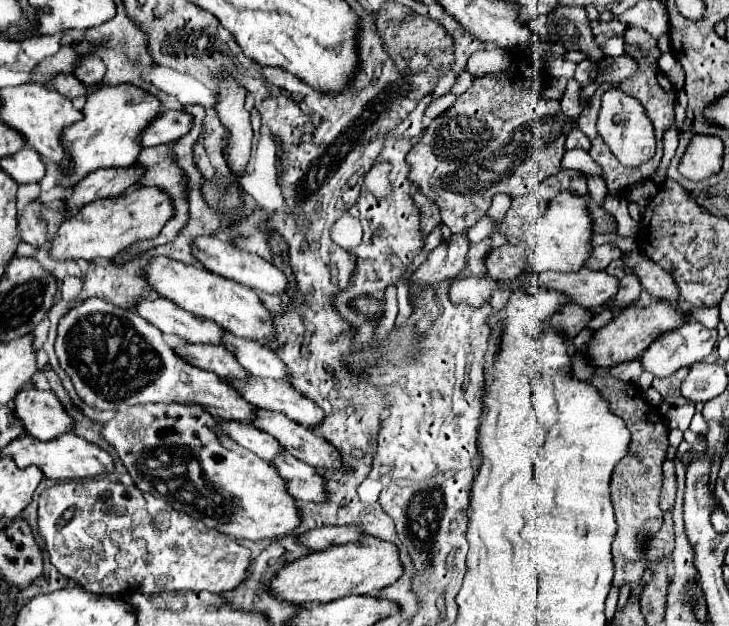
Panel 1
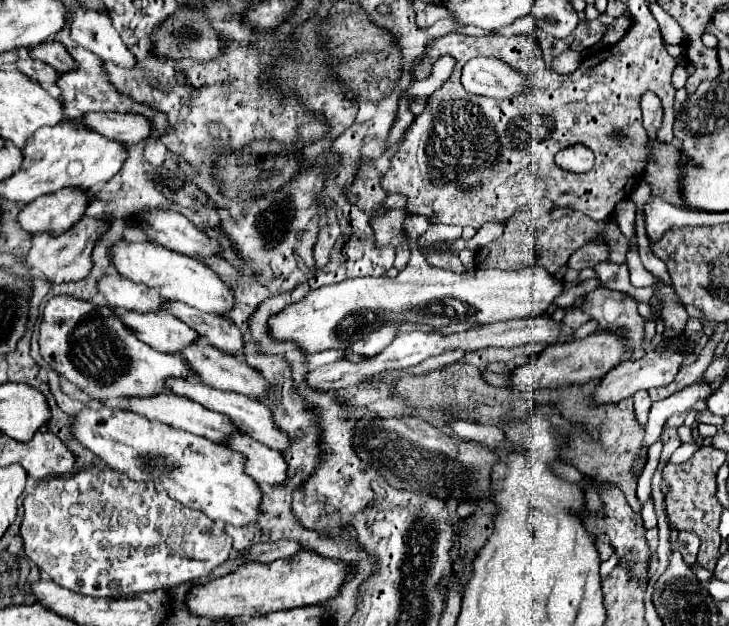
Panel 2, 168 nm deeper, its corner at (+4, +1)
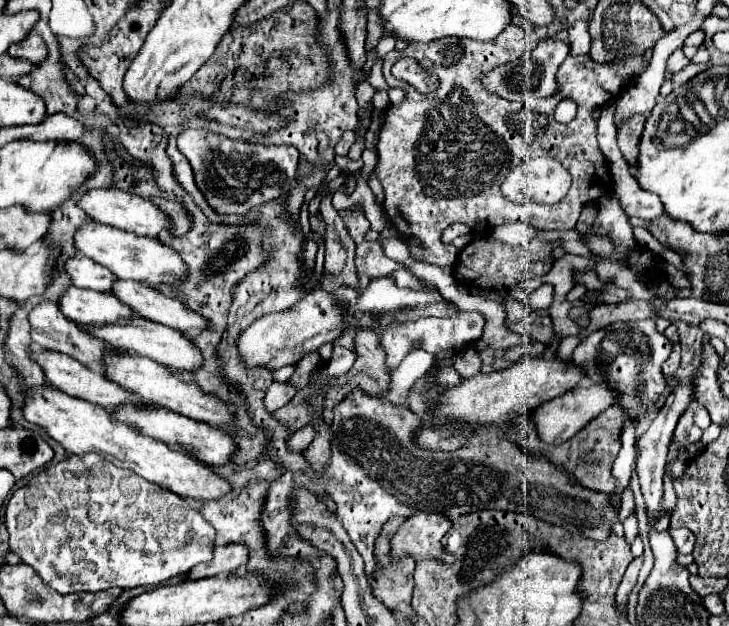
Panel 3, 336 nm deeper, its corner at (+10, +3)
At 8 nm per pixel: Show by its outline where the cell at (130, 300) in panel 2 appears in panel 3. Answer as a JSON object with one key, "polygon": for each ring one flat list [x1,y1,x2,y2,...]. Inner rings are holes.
{"polygon":[[78,256,78,258,68,260,66,270,72,278,72,284,78,288,90,288,90,290,110,294,114,282,116,282,116,276,108,268,92,262,86,256]]}

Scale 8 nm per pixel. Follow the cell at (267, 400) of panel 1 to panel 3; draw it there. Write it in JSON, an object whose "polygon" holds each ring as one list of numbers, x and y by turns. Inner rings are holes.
{"polygon":[[136,318,136,322,120,322,118,326,84,326,84,328,92,330,92,334,96,334,98,338,104,338,106,342,110,342,118,348,124,348,124,350,140,354,140,356,148,356,154,362,158,362,166,368,178,370,182,374,196,374,204,366,202,350,190,338,186,338,180,330,150,322,146,318]]}

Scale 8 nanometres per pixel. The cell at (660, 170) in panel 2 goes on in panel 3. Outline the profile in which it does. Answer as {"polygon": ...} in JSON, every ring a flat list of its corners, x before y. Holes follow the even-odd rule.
{"polygon":[[634,116,618,130,618,146,622,150,622,156,626,158,626,162,630,164,630,168,634,172,636,172,636,164,638,164,638,156,640,156,638,144,642,138,644,122,646,122,646,116]]}

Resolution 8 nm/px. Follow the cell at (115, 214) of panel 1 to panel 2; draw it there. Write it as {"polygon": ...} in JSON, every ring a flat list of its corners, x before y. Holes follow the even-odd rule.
{"polygon":[[84,216,78,224,74,224,70,230,66,230,60,236,50,236,48,232,40,232,40,234,32,236,32,248,26,254,26,258,24,258,24,266,28,270,42,272,44,280,48,280,50,284,78,282,84,276,88,276,88,272,92,268,92,258,90,256,92,256,94,240,104,230,106,230,106,222,102,222,100,218]]}

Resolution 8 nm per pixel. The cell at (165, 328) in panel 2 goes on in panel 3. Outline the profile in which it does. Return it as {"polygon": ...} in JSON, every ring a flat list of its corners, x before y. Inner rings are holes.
{"polygon":[[76,286,64,292,60,308,68,318,82,324,116,324,136,316,132,308,120,302,114,294,100,294,96,290,82,290]]}

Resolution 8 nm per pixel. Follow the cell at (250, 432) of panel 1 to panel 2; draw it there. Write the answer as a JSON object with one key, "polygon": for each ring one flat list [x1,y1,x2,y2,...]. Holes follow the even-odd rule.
{"polygon":[[158,394,158,396,132,396,130,400,126,400,126,404,122,406,122,410,130,410,138,416,146,416,148,420,158,420,162,424,168,424,172,428,178,430,186,430,198,436,204,436,212,442,218,444,226,444,228,434,234,432,234,424,230,424,230,420,226,420,226,416,218,414,218,412,210,412,206,408,202,408,200,404,194,404,194,400,186,400,182,396,176,394]]}

